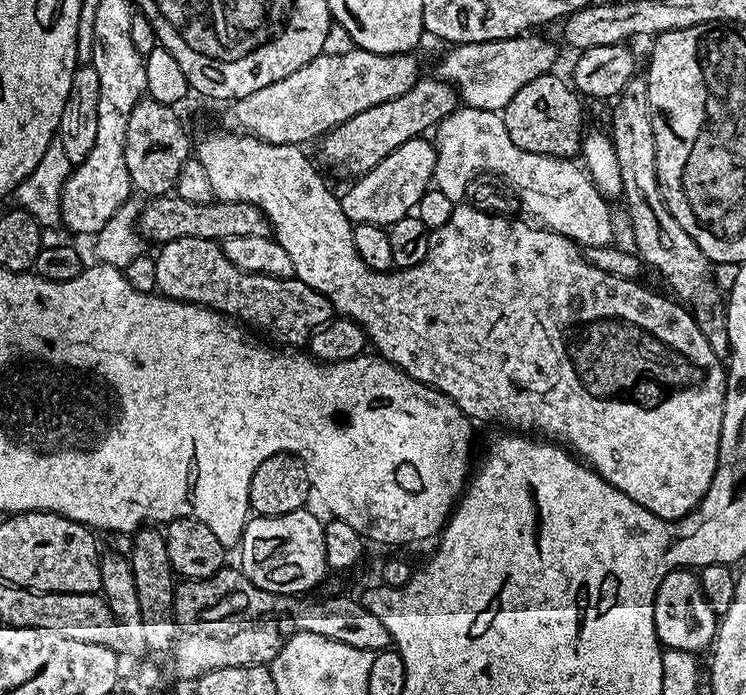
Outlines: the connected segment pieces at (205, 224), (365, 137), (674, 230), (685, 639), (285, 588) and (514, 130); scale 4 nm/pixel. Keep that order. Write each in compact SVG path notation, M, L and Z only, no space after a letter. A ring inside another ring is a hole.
M175 194L157 196L149 199L140 209L138 227L140 235L145 241L153 240L156 246L166 242L174 242L174 238L206 238L223 242L234 238L254 238L268 236L270 225L264 212L258 210L250 202L230 202L216 200L210 204L186 202L186 198L178 198Z
M417 79L416 84L406 94L402 94L402 98L392 98L390 102L382 102L382 106L370 106L370 110L354 114L354 118L342 122L327 133L322 140L324 145L320 148L325 162L337 168L344 176L360 178L364 173L371 172L374 166L378 166L382 158L398 150L402 142L410 142L431 133L437 124L456 111L458 93L445 80L424 79Z
M647 75L632 76L619 96L615 97L610 109L613 114L610 135L622 176L622 203L628 207L635 251L647 267L649 264L672 287L671 295L692 313L698 330L702 330L702 338L710 342L710 350L714 350L718 357L727 357L730 352L728 310L725 297L713 279L714 264L698 248L690 234L686 234L675 221L658 186L658 146L654 146L654 122Z
M677 570L666 574L666 578L662 578L662 586L658 586L658 594L654 598L654 630L665 649L673 648L674 650L700 654L703 648L705 651L711 645L717 623L716 612L710 610L710 602L706 602L706 598L702 594L700 577L695 571Z
M309 510L291 512L281 516L253 515L240 537L239 567L262 590L276 596L308 594L312 587L329 571L326 562L326 538L323 519L319 520Z
M556 74L534 78L510 99L502 115L506 122L506 134L510 134L514 146L522 146L522 150L530 150L534 154L565 158L575 157L581 151L586 133L584 108L580 105L582 100L575 87L565 80L559 80Z

